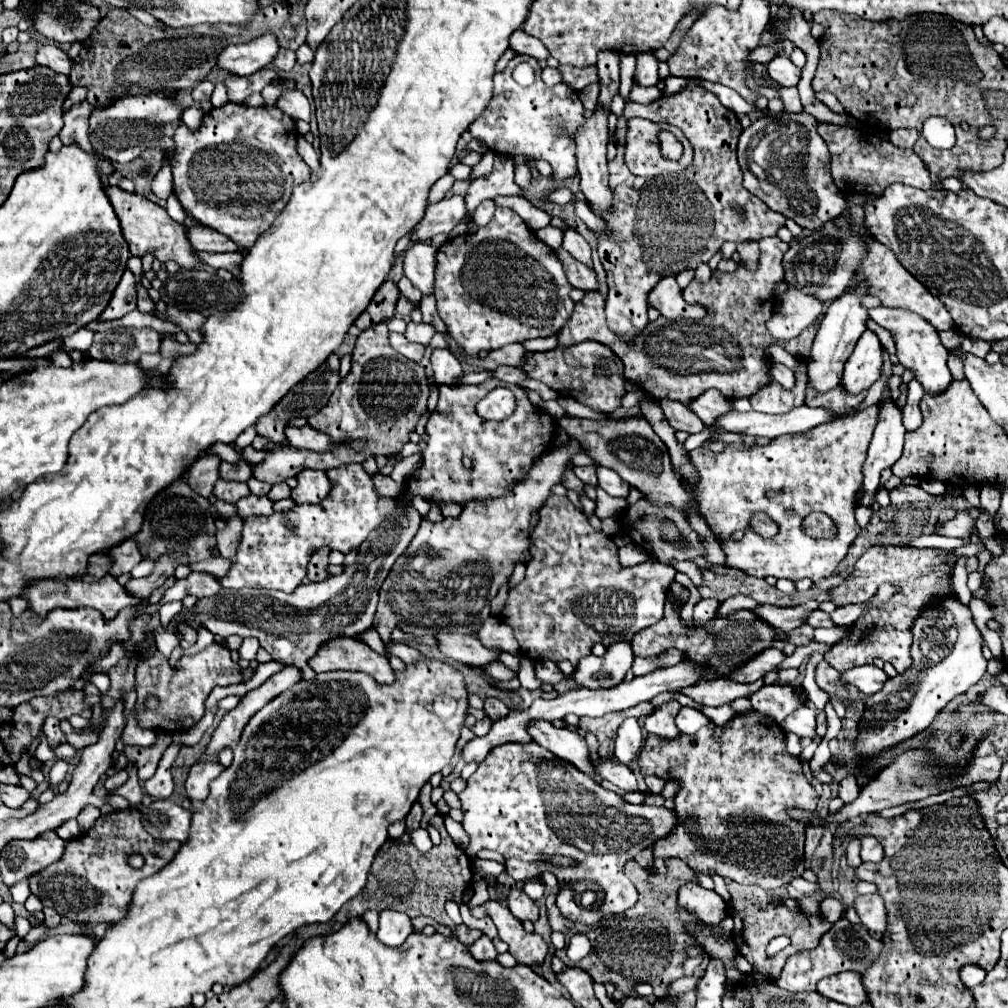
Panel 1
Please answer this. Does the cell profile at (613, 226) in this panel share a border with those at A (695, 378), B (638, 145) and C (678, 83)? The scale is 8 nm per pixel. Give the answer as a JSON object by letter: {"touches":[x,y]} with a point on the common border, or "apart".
{"A":{"touches":[615,332]},"B":{"touches":[669,172]},"C":{"touches":[678,90]}}

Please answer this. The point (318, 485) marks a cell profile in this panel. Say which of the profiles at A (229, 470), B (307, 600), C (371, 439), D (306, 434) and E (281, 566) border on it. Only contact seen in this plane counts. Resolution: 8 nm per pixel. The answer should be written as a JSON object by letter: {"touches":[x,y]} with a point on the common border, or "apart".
{"A":"apart","B":"apart","C":{"touches":[310,468]},"D":"apart","E":{"touches":[323,498]}}

